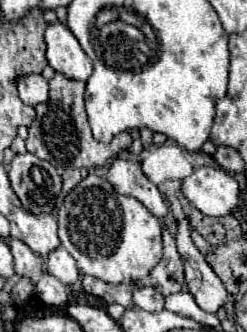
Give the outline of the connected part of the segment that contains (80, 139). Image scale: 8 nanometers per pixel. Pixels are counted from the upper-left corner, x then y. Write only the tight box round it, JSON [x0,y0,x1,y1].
[26,74,132,170]

